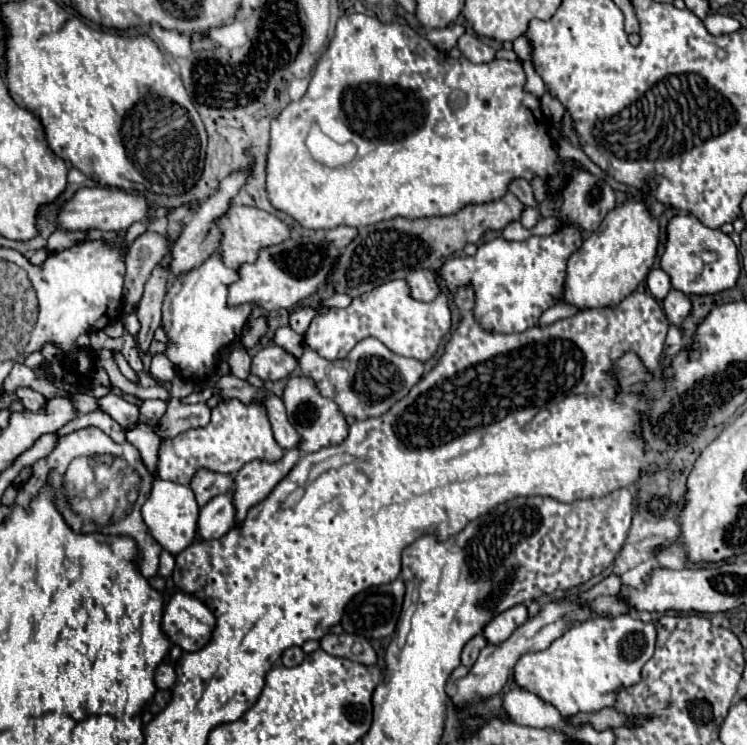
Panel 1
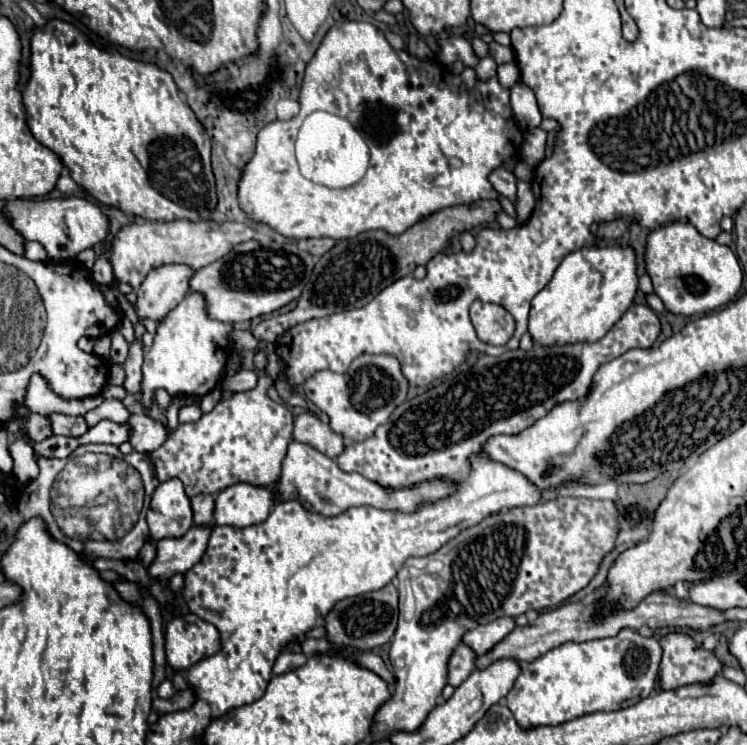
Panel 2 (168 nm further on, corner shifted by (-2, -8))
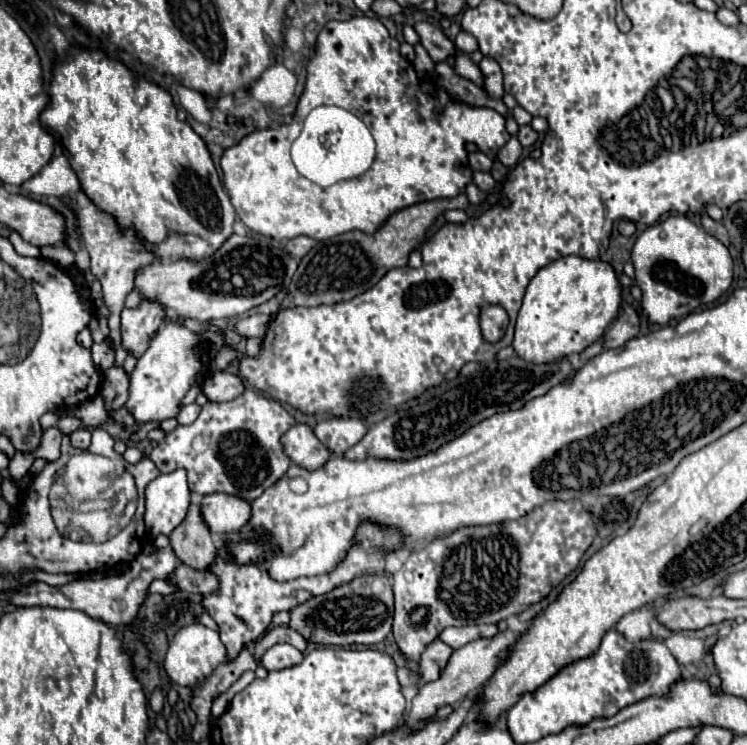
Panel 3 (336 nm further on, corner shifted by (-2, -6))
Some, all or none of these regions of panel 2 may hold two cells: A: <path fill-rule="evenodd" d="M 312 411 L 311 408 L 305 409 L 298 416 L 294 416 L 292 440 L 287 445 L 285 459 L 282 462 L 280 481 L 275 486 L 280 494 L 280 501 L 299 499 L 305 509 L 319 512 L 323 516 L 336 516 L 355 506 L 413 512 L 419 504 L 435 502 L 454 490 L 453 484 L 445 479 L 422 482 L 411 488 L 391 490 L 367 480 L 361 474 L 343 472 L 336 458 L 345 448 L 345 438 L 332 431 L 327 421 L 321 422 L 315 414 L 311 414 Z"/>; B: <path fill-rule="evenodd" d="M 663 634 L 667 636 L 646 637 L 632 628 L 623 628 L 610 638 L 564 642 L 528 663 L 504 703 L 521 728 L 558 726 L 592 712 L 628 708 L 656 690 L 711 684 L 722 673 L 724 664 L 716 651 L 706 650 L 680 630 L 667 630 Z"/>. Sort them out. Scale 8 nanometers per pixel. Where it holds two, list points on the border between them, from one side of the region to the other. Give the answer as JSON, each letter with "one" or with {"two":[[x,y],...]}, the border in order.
{"A":{"two":[[292,439],[308,443],[324,455],[335,459]]},"B":{"two":[[659,638],[661,658],[657,670],[657,689]]}}

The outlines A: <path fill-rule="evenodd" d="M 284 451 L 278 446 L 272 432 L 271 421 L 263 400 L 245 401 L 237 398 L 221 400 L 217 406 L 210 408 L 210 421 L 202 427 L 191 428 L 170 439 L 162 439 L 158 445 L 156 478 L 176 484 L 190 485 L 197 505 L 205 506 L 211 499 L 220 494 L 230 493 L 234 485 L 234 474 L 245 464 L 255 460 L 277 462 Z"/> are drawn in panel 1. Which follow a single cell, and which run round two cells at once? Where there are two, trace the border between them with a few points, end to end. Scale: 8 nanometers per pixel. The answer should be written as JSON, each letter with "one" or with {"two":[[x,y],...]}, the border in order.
{"A":{"two":[[233,475],[221,474],[202,468],[191,478],[190,484]]}}

